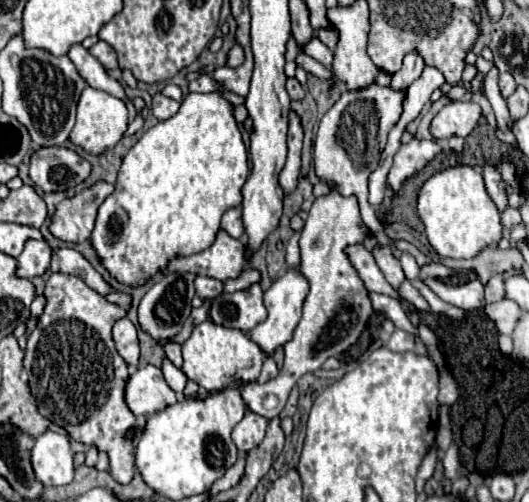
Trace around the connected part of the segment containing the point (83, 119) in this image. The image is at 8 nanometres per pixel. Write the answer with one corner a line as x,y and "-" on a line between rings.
86,87
80,95
78,101
78,115
76,115
76,125
70,133
70,141
74,145
80,145
86,153
90,155
104,155
114,149
114,145
122,139
122,133
128,127
128,109
124,101
100,91

